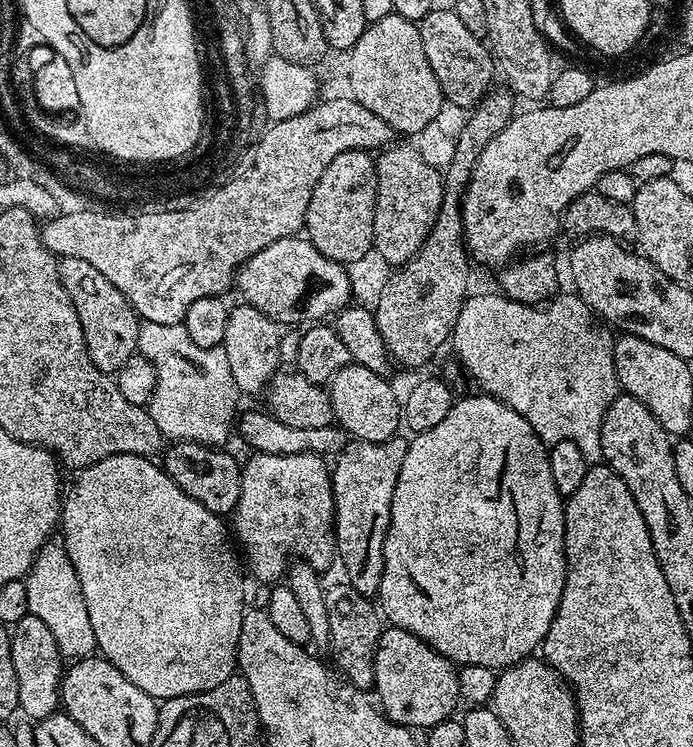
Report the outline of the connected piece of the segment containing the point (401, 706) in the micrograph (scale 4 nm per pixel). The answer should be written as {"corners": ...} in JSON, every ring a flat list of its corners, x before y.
{"corners":[[391,626,383,629,374,658,374,678,375,699,384,715,395,724,411,726,416,730,427,729,451,717,452,700,460,700,458,678,452,661,431,651,426,641,412,636,410,630]]}

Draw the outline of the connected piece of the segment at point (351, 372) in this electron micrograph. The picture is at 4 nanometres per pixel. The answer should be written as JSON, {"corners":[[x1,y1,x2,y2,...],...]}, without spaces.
{"corners":[[347,364,334,374,334,378,327,385,330,406,332,407,333,421,343,428,353,440,362,442,386,442,397,435,402,428,402,400,394,389,388,385,389,381,383,376,374,374,374,370,366,370,366,366,361,364]]}

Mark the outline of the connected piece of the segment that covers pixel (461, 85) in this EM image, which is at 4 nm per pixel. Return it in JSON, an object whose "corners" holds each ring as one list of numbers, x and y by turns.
{"corners":[[448,6,431,8,418,21,418,27,422,50,426,50,426,62,430,62,434,78,438,78,438,86,445,101,456,103,467,110,475,108,493,87,494,61,487,43,481,37,470,34,470,30,466,30,466,25,459,20,458,14]]}

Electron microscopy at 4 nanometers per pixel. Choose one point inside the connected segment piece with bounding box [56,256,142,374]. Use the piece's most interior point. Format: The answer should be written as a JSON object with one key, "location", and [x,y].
{"location":[110,325]}

